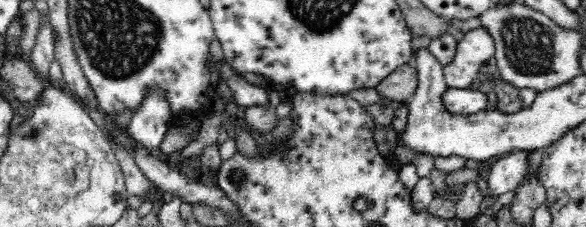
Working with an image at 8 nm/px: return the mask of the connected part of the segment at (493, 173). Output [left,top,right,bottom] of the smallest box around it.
[487,150,526,199]

